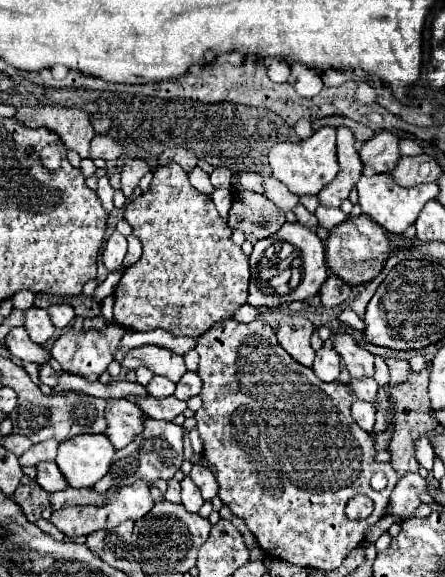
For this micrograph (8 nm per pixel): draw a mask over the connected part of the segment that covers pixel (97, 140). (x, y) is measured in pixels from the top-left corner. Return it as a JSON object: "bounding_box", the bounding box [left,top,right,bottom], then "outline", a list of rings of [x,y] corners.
{"bounding_box":[90,135,122,159],"outline":[[[96,135],[90,143],[90,159],[116,159],[122,155],[120,145],[110,135]]]}

